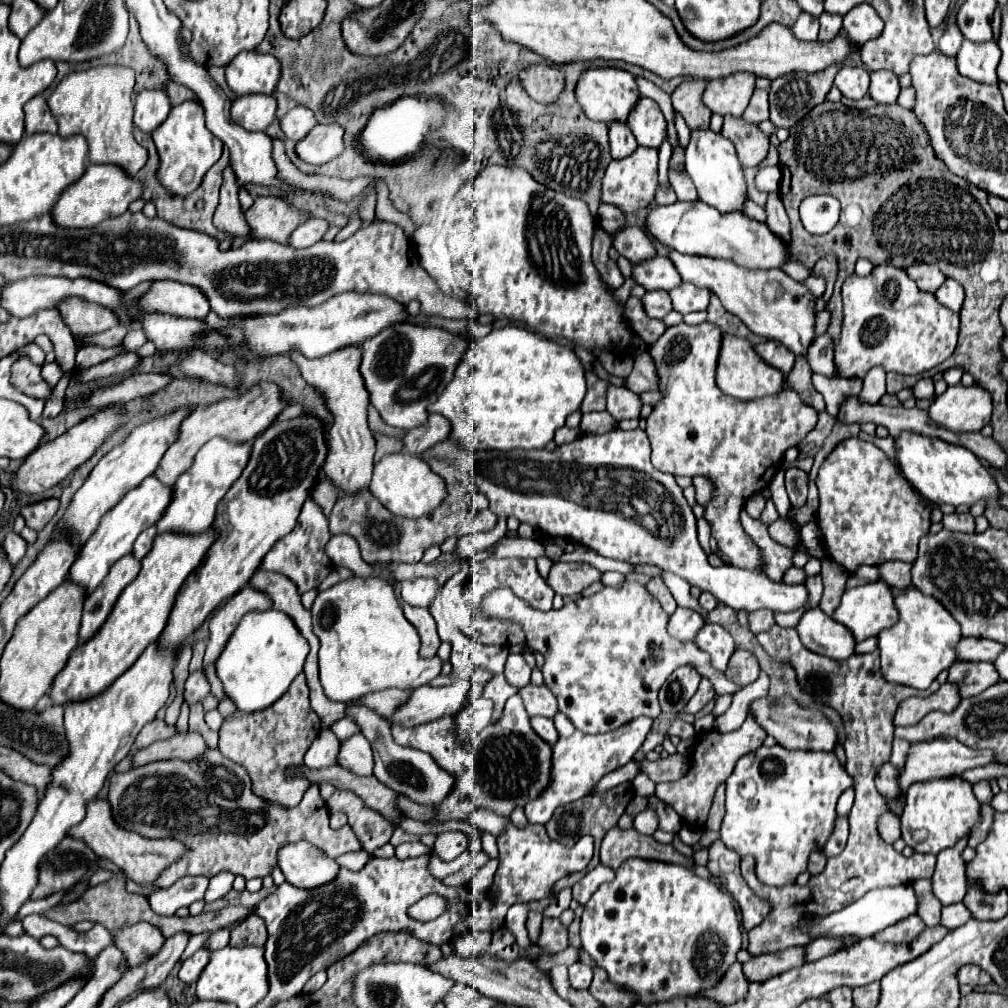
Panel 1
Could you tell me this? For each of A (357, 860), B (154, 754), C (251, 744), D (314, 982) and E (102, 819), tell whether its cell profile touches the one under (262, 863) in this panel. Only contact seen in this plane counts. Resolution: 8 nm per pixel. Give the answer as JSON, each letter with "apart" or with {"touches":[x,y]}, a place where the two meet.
{"A":{"touches":[348,852]},"B":{"touches":[171,759]},"C":{"touches":[251,784]},"D":"apart","E":{"touches":[149,838]}}

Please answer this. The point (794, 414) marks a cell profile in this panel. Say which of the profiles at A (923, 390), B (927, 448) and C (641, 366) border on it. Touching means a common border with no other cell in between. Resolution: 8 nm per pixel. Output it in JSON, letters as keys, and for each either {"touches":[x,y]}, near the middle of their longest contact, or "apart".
{"A":"apart","B":"apart","C":{"touches":[654,367]}}

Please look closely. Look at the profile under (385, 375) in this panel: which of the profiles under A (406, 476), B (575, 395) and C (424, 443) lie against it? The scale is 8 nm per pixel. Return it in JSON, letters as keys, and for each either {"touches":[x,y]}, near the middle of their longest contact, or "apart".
{"A":"apart","B":{"touches":[450,380]},"C":{"touches":[419,425]}}

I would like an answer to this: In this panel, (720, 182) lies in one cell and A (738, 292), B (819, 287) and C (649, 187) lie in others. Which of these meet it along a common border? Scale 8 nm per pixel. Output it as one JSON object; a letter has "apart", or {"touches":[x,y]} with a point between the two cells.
{"A":"apart","B":"apart","C":"apart"}

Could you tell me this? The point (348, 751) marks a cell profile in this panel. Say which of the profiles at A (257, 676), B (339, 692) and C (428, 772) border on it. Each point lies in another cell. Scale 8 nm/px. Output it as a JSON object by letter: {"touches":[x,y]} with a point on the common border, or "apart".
{"A":"apart","B":"apart","C":{"touches":[371,750]}}

